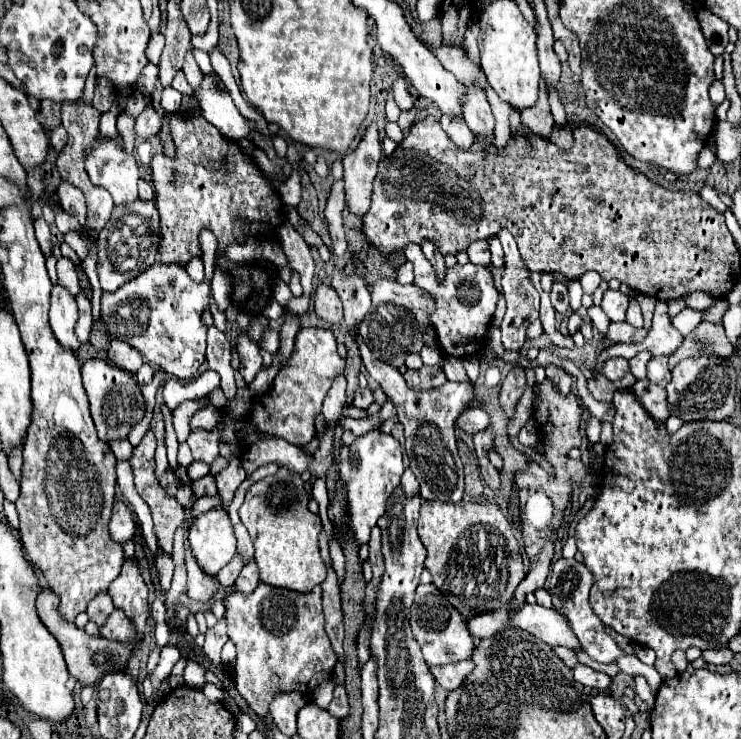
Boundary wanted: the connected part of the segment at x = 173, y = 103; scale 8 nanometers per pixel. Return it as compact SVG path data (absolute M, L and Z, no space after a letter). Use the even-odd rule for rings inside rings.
M165 87L161 93L161 107L167 113L177 113L181 107L181 99L183 99L183 95L179 91L175 91L173 87Z

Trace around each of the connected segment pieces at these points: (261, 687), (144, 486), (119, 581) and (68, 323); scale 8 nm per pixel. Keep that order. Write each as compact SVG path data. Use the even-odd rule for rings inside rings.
M259 583L253 593L235 591L223 603L227 609L227 627L229 637L237 645L237 661L235 661L235 687L241 697L249 703L249 707L261 715L269 715L269 703L277 693L299 691L303 695L313 693L313 689L331 677L337 655L331 647L331 641L323 627L323 609L321 609L321 587L315 587L311 593L295 593L287 589L269 587L267 583Z
M149 429L141 443L133 449L131 455L131 467L133 467L133 475L135 475L135 487L139 491L139 495L143 497L143 501L149 505L151 509L151 517L153 517L153 525L155 525L155 537L157 537L157 545L161 551L165 551L167 555L173 555L173 537L177 527L183 523L183 507L179 507L179 503L175 501L175 497L171 497L169 493L163 491L163 487L159 485L157 477L155 477L155 447L157 447L157 439L153 435L153 431Z
M125 561L121 573L108 588L116 608L124 611L137 629L137 639L143 639L145 625L149 619L149 603L147 603L147 585L139 573L135 561Z
M55 285L51 291L49 319L51 319L51 329L53 329L55 339L59 339L59 343L63 343L63 347L77 353L81 343L79 343L77 335L73 333L73 327L77 323L75 297L71 297L69 291L65 291L59 285Z

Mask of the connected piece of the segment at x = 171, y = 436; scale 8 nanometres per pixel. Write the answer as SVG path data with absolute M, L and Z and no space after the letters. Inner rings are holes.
M163 407L163 417L165 417L165 429L167 429L167 457L169 457L169 465L171 471L175 475L175 467L177 467L177 437L173 431L173 423L171 423L171 411L167 407Z

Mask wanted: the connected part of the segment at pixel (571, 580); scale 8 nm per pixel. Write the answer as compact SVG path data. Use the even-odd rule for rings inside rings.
M559 559L553 563L553 569L551 569L551 579L549 579L549 593L553 597L553 607L557 611L561 611L565 615L565 619L569 621L571 629L575 631L575 635L579 637L579 641L583 643L583 649L585 653L595 659L595 661L601 661L601 663L617 663L619 669L627 675L643 675L649 685L651 685L651 691L657 693L659 691L659 685L661 685L661 675L655 671L655 667L649 667L645 663L641 662L635 655L627 655L623 653L623 649L615 643L615 639L611 635L607 635L605 631L605 625L601 623L601 619L593 613L587 597L589 597L589 589L593 585L593 573L585 567L585 563L579 563L575 559Z

